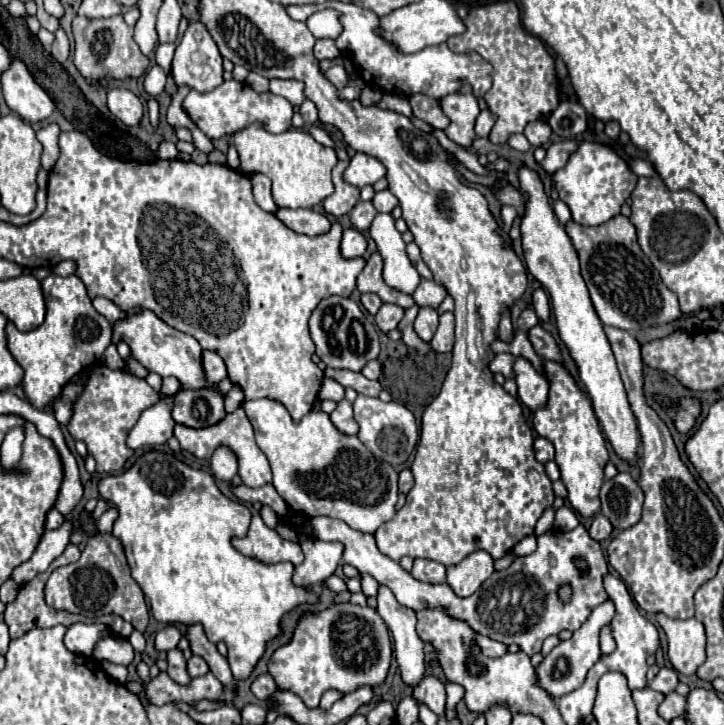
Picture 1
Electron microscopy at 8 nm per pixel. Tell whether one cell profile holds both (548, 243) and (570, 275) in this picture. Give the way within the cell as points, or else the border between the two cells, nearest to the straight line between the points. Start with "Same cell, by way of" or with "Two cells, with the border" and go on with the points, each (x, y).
Same cell, by way of (556, 258)

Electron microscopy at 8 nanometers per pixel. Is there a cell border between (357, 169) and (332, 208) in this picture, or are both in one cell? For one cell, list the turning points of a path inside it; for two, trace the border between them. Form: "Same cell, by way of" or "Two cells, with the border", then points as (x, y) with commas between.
Two cells, with the border (348, 163), (348, 167), (344, 170), (342, 178), (344, 179), (344, 182), (352, 184), (352, 186), (357, 186), (361, 189)

